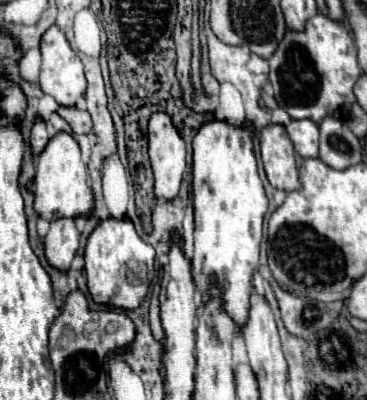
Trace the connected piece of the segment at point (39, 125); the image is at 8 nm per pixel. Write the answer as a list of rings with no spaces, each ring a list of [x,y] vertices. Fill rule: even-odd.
[[[37,117],[37,121],[35,121],[35,125],[33,125],[33,129],[31,129],[31,139],[29,139],[29,143],[31,143],[31,153],[33,153],[33,157],[37,157],[43,149],[45,149],[45,145],[47,145],[47,141],[49,141],[49,133],[47,133],[47,125]]]

